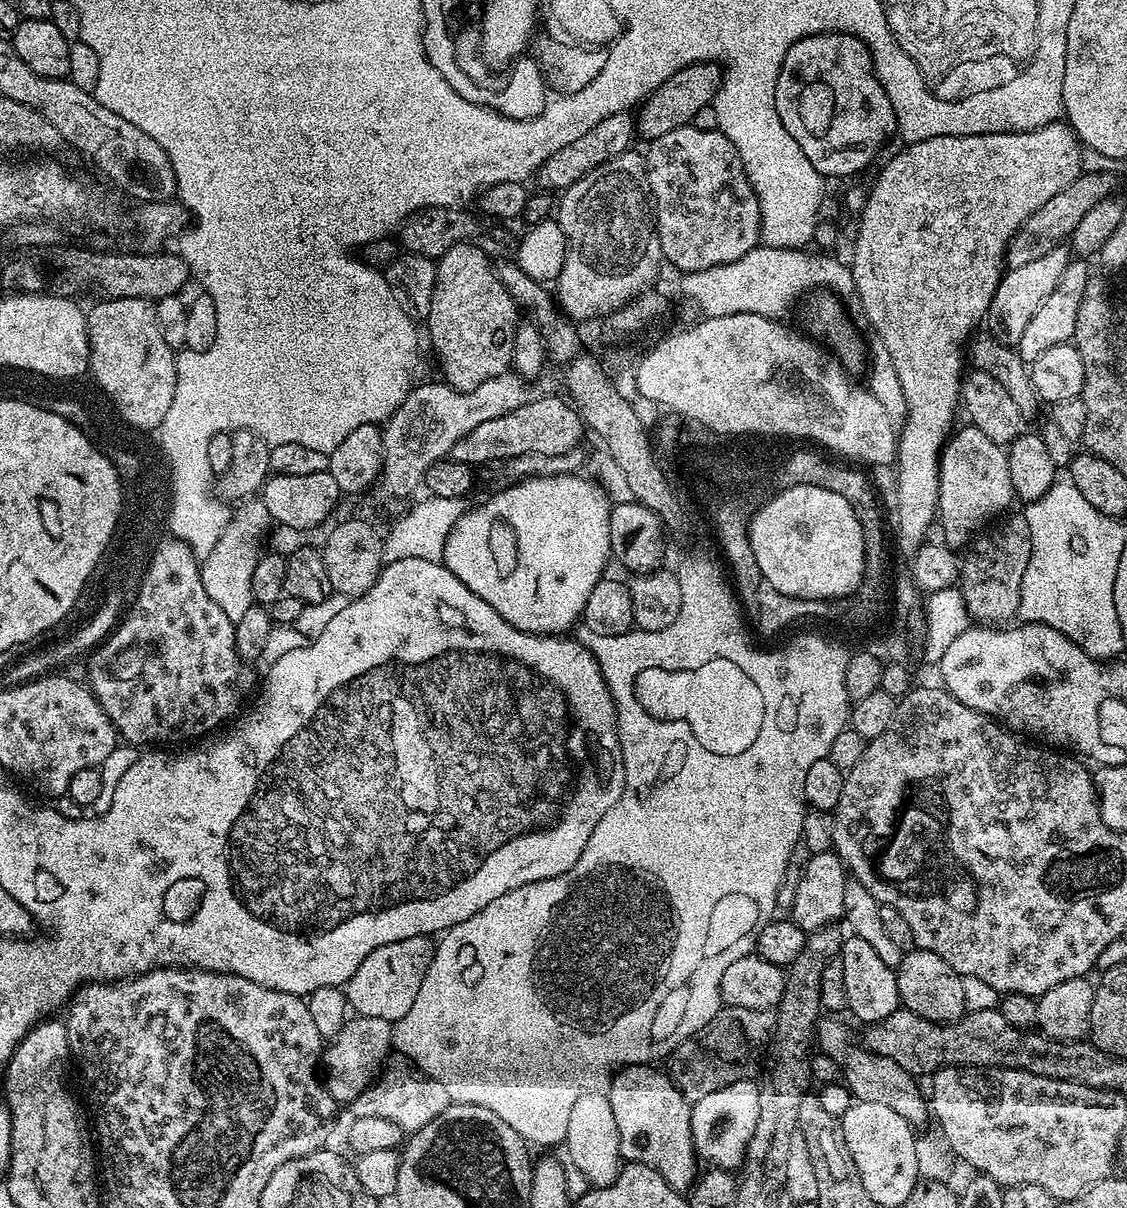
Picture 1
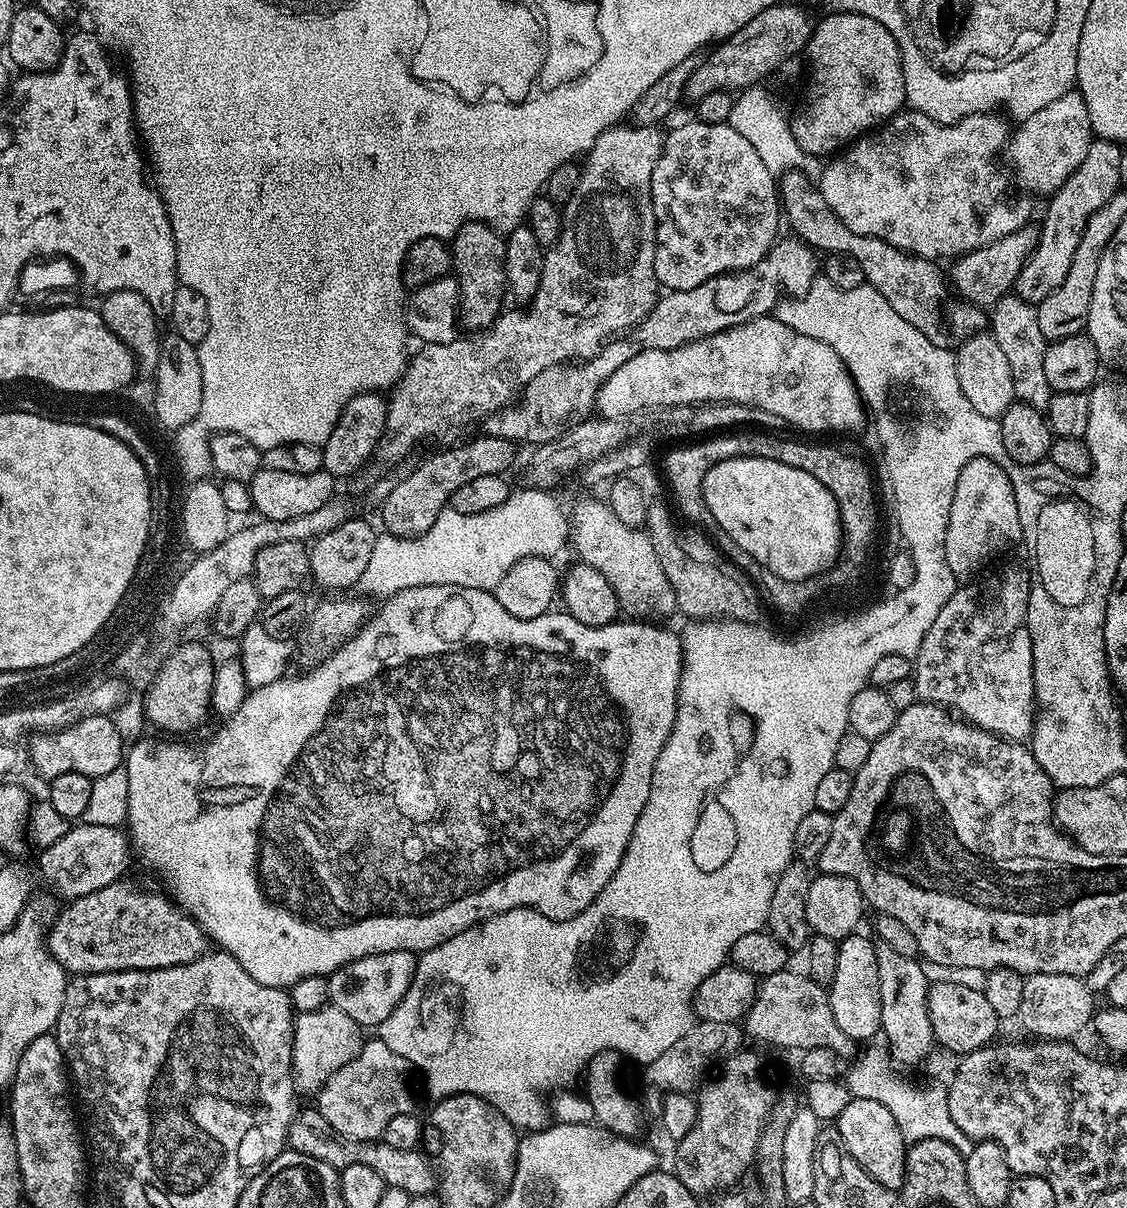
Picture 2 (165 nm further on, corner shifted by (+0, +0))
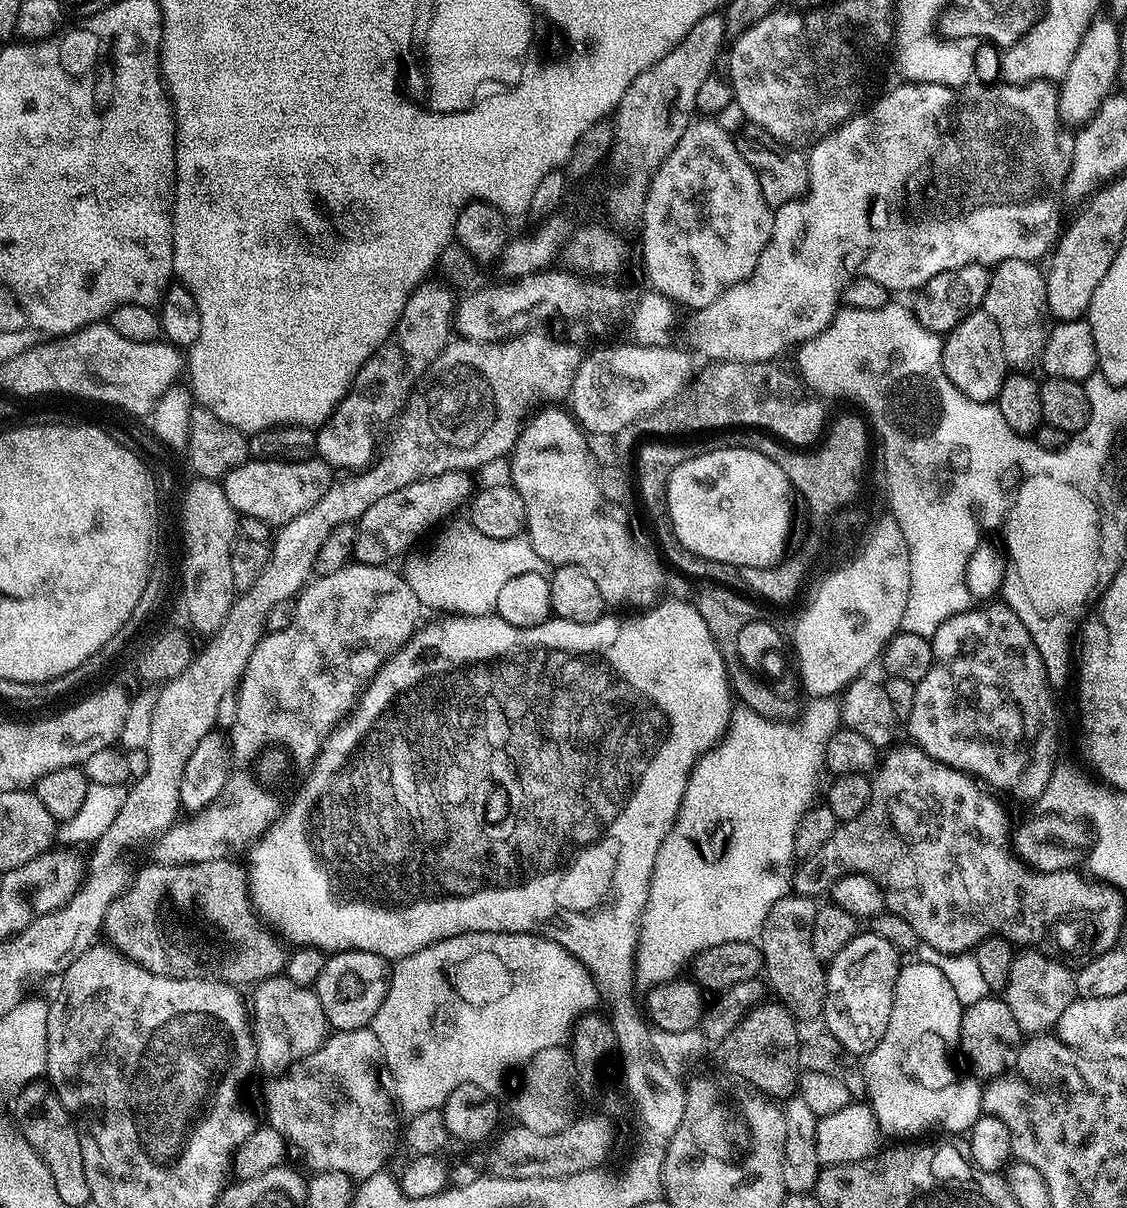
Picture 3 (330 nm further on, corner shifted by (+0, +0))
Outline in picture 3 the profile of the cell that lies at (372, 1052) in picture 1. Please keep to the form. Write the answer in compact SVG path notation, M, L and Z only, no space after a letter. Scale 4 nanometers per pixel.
M281 974L255 985L256 1012L254 1008L255 1061L258 1068L275 1078L288 1071L296 1061L306 1058L324 1045L330 1032L322 1002L312 988L303 988Z

